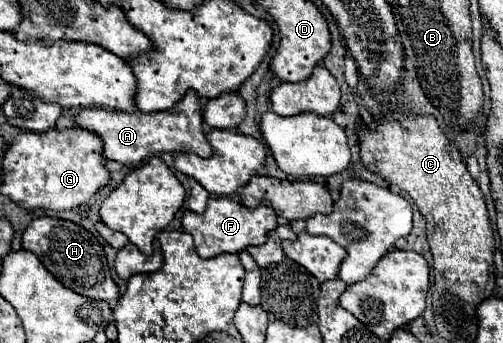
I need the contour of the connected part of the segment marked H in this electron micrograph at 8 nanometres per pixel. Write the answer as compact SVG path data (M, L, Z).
M39 217L31 221L31 225L23 231L21 243L23 243L23 249L35 253L39 261L45 265L45 269L67 289L79 295L91 297L91 299L103 299L111 307L119 301L119 289L115 281L111 279L111 271L107 265L107 257L103 253L103 245L83 227L71 221Z

